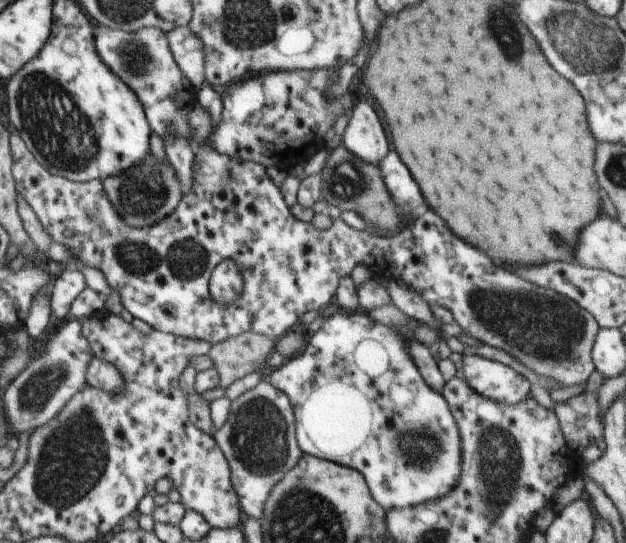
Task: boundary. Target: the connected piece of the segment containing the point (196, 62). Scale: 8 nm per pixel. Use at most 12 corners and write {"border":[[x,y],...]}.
{"border":[[187,26],[166,39],[180,71],[199,92],[204,48]]}

